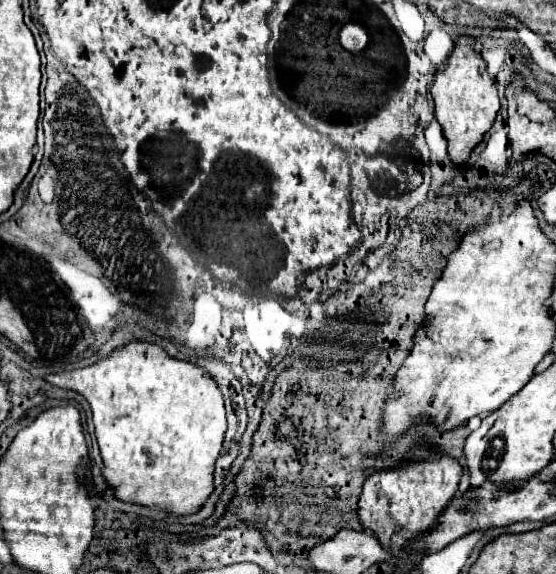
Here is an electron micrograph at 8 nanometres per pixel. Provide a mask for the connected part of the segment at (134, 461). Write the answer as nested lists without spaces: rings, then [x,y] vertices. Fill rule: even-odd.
[[[132,340],[130,344],[114,350],[110,356],[106,356],[104,360],[100,360],[94,366],[88,368],[80,368],[80,370],[72,370],[72,372],[62,372],[62,374],[48,374],[44,376],[46,382],[50,382],[52,386],[64,388],[64,390],[74,390],[80,396],[84,396],[90,404],[92,410],[92,422],[94,422],[94,432],[96,432],[96,442],[100,448],[100,456],[104,462],[104,470],[102,476],[108,482],[108,486],[114,490],[114,496],[122,502],[130,502],[130,504],[138,504],[138,506],[148,506],[148,508],[156,508],[156,510],[164,510],[168,514],[176,514],[176,516],[188,516],[198,512],[206,500],[210,498],[210,494],[214,492],[214,470],[216,470],[216,460],[220,456],[222,450],[222,442],[224,442],[224,432],[226,432],[226,412],[224,412],[224,400],[222,394],[216,386],[216,382],[198,366],[190,364],[190,362],[180,362],[170,358],[162,348],[150,344],[150,342],[140,342],[140,340]]]

